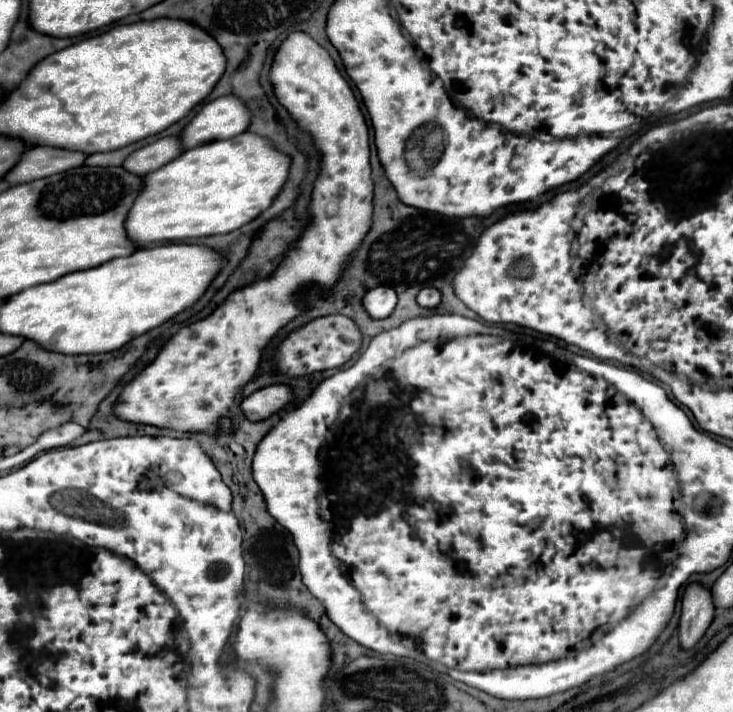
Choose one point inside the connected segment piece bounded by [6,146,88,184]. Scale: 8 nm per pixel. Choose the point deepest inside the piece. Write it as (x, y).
(40, 162)

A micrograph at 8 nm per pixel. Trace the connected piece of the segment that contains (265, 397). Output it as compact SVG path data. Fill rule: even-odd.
M274 384L274 386L256 390L250 396L246 396L240 402L240 410L250 422L258 422L258 420L264 420L264 418L276 414L290 400L292 400L290 388L282 386L282 384Z

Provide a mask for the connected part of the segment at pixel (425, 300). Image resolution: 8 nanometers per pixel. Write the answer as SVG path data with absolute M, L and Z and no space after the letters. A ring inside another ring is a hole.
M422 288L418 292L418 304L422 308L436 308L440 302L440 292L436 288Z

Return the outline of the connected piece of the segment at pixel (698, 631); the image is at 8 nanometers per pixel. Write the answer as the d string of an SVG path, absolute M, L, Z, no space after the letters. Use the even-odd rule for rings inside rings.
M690 584L682 598L682 616L678 626L678 640L682 650L692 650L714 618L714 606L710 590Z

